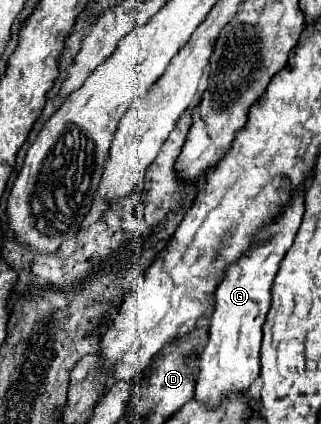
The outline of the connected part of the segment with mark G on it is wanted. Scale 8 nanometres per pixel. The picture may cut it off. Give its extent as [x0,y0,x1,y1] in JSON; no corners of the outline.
[196,188,304,404]

